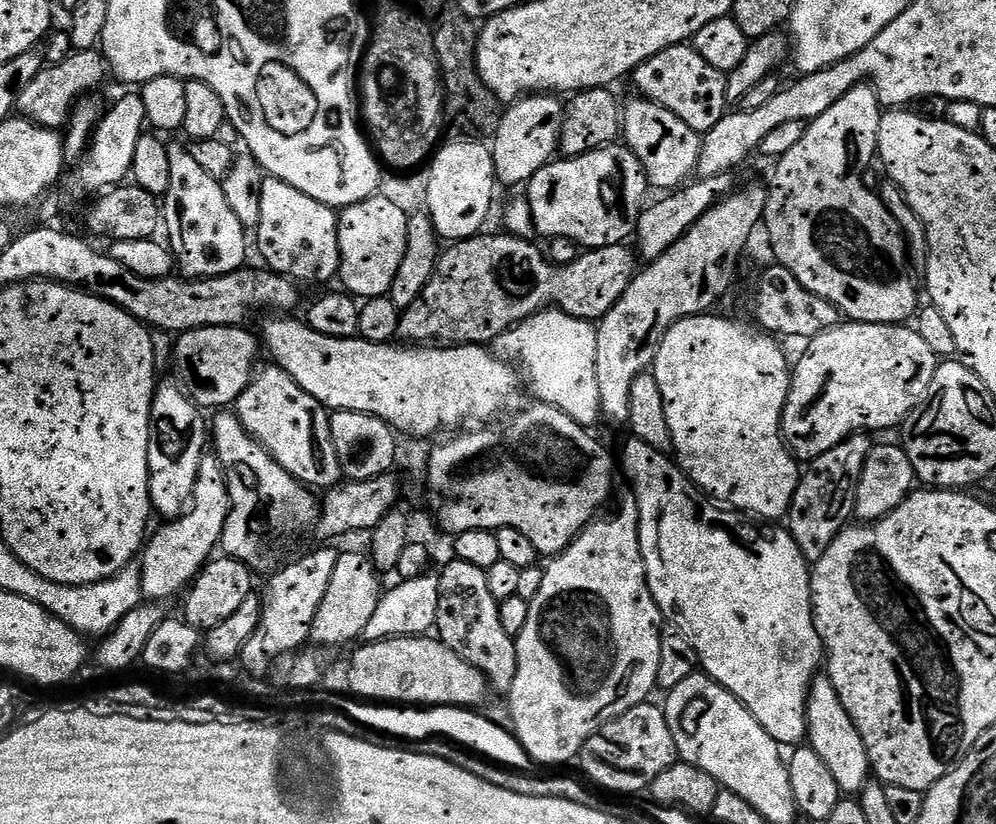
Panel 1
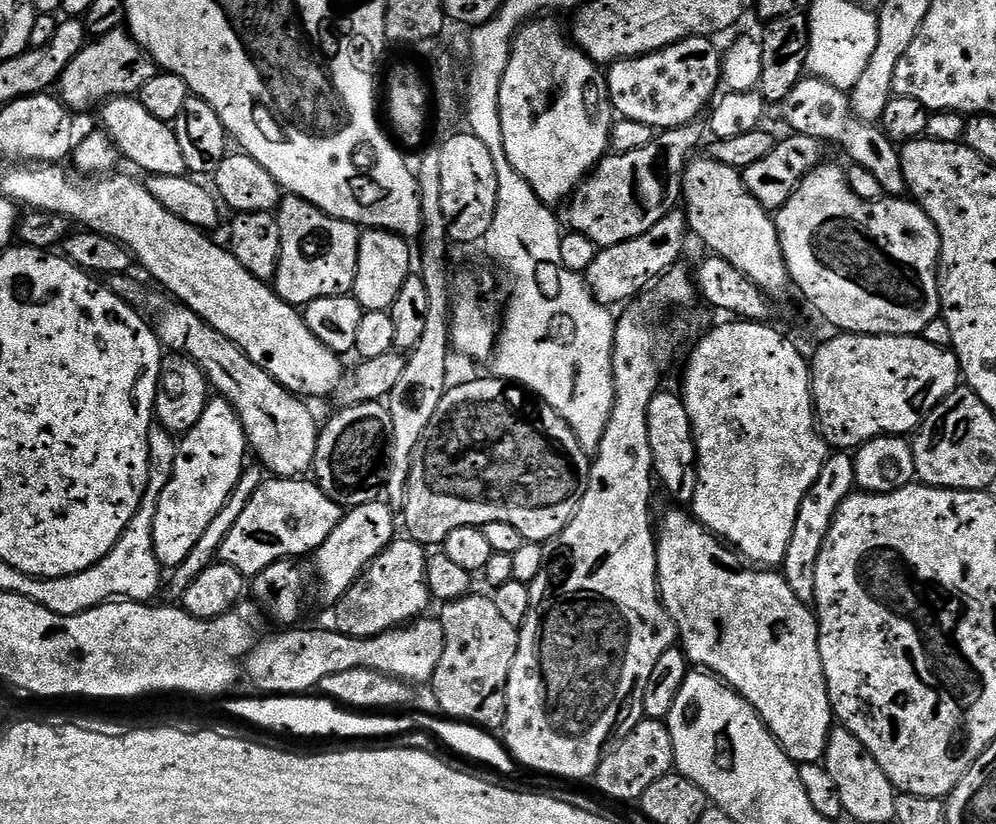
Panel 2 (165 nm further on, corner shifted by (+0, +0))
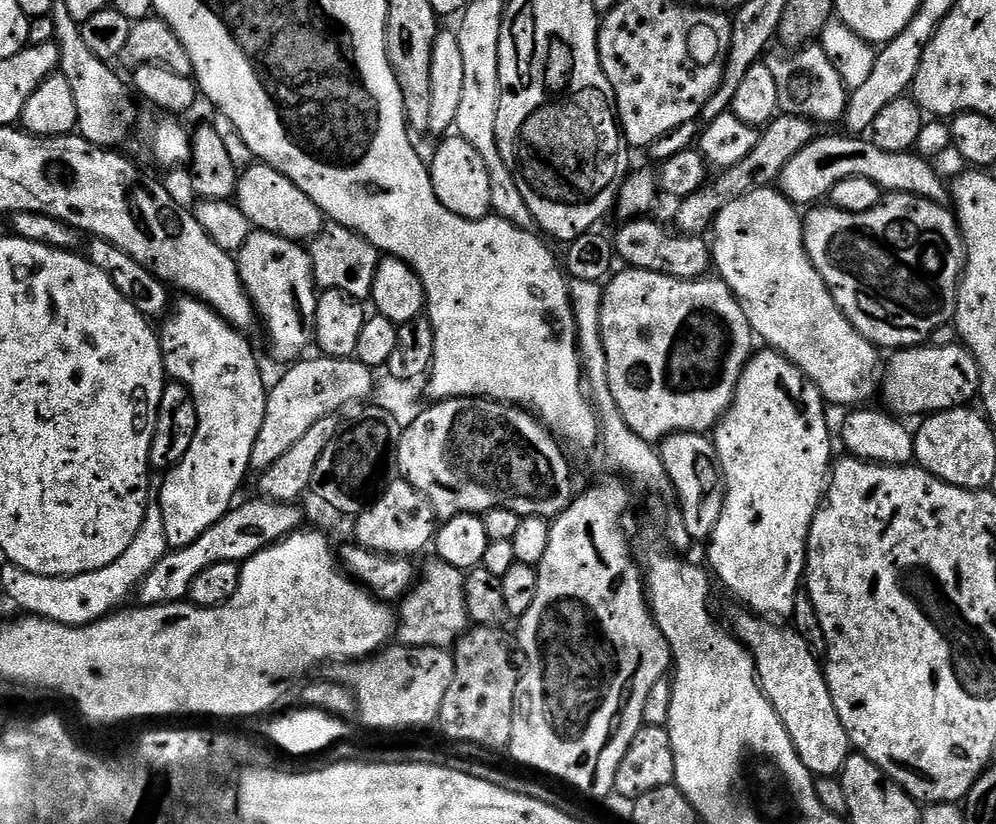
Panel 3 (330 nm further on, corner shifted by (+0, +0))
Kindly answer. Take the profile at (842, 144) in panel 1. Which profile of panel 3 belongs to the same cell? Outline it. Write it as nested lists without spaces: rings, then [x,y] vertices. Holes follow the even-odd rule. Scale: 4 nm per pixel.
[[[901,192],[895,194],[888,194],[883,197],[881,203],[879,203],[876,207],[872,209],[868,209],[865,212],[846,212],[835,206],[827,206],[828,208],[820,208],[824,206],[816,206],[811,209],[812,212],[809,216],[805,215],[803,217],[804,221],[804,249],[808,251],[808,257],[810,258],[810,262],[815,266],[818,270],[818,274],[822,277],[827,283],[829,288],[832,289],[832,297],[834,298],[834,302],[844,311],[844,316],[849,320],[853,326],[858,329],[859,332],[862,333],[865,338],[871,340],[873,344],[876,345],[877,349],[885,350],[884,348],[888,348],[887,350],[899,350],[901,348],[915,348],[917,346],[923,345],[930,333],[934,330],[938,330],[938,326],[942,326],[943,324],[953,323],[954,317],[956,315],[956,296],[960,293],[960,278],[964,274],[964,261],[966,259],[964,254],[964,238],[960,235],[960,225],[956,223],[955,215],[945,205],[943,204],[935,204],[934,202],[930,202],[929,200],[923,200],[922,198],[918,198],[917,196],[907,196],[906,194],[902,194]]]

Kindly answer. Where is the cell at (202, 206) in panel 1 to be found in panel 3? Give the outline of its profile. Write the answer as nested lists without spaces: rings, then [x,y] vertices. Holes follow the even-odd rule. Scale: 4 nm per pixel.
[[[62,2],[53,8],[51,18],[56,31],[54,43],[60,51],[58,72],[66,78],[66,82],[70,82],[70,91],[74,93],[74,106],[78,106],[76,126],[79,135],[99,148],[115,149],[120,146],[116,144],[127,138],[128,131],[136,120],[136,108],[132,105],[133,93],[125,77],[123,80],[122,77],[116,76],[115,70],[112,69],[115,67],[109,61],[90,54],[86,42],[82,42],[80,24],[74,22],[74,18],[70,18],[70,10],[66,10]]]

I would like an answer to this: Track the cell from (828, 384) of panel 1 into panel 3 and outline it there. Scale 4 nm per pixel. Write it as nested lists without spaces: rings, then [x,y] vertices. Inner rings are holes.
[[[959,343],[941,348],[901,348],[889,356],[892,357],[889,360],[887,357],[886,367],[882,372],[882,392],[884,388],[884,400],[889,404],[887,407],[897,417],[920,418],[925,414],[944,412],[949,408],[968,406],[972,404],[972,399],[977,399],[980,391],[980,367],[972,353]]]

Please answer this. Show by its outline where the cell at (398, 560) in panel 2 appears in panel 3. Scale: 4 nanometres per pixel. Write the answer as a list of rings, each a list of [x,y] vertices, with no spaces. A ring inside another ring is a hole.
[[[432,558],[419,573],[411,589],[399,601],[398,640],[410,648],[451,649],[456,641],[468,631],[470,621],[466,610],[464,593],[465,573],[450,566],[445,560]]]

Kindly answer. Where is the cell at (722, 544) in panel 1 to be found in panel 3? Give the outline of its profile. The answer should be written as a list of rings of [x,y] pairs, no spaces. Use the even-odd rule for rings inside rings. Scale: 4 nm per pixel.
[[[741,611],[741,616],[736,620],[734,635],[745,648],[752,654],[752,661],[756,663],[756,675],[760,682],[760,687],[764,689],[766,698],[774,706],[782,726],[790,734],[794,742],[794,750],[798,750],[798,758],[802,758],[802,766],[812,772],[813,777],[821,776],[839,777],[840,771],[844,768],[850,755],[850,741],[846,730],[842,726],[842,718],[838,718],[838,710],[832,701],[832,695],[828,689],[828,677],[825,669],[818,661],[817,653],[812,651],[804,640],[803,636],[795,630],[787,632],[784,628],[779,628],[779,623],[769,622],[751,611]]]

